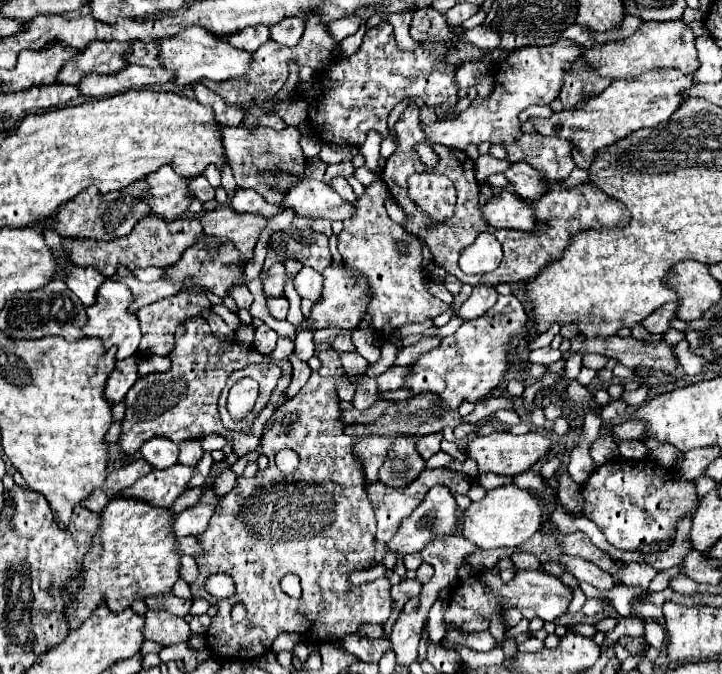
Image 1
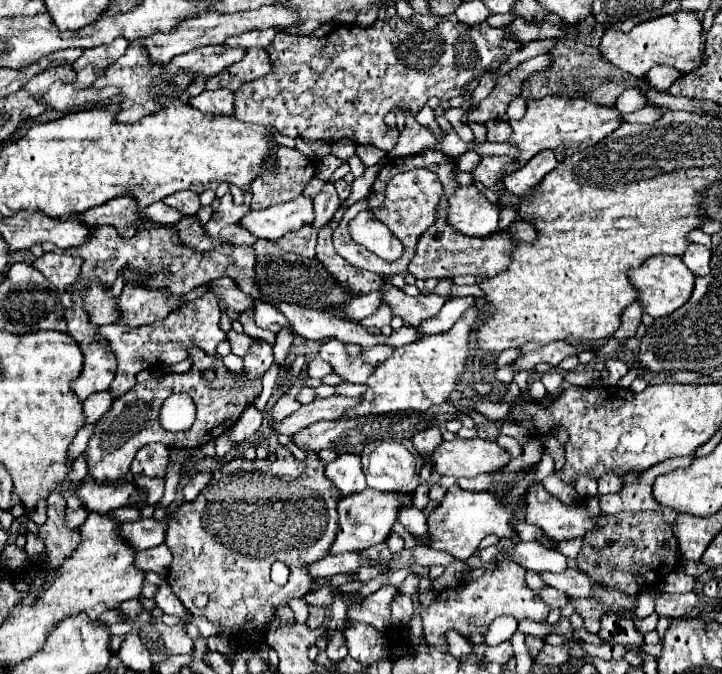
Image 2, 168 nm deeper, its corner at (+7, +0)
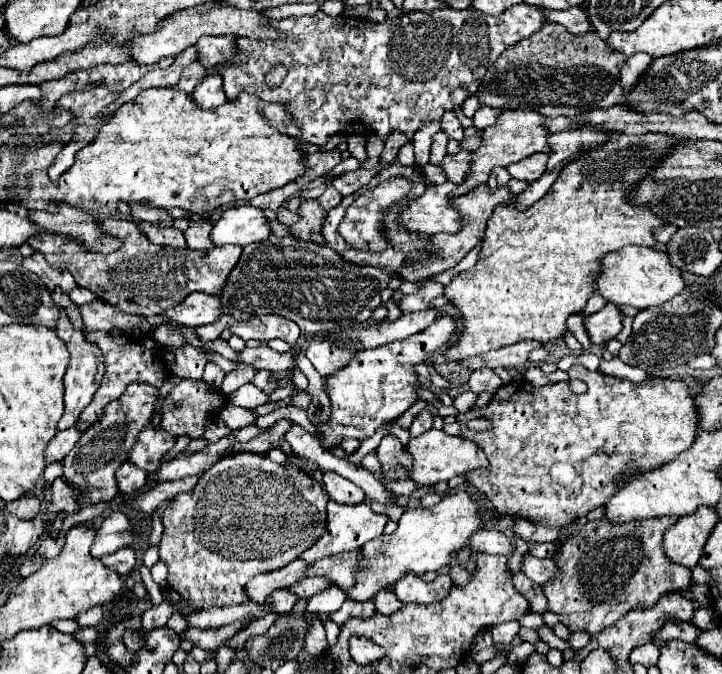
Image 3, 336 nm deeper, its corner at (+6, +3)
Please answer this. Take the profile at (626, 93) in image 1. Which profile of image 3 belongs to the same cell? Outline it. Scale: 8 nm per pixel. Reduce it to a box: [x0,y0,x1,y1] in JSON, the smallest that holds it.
[452,110,550,198]

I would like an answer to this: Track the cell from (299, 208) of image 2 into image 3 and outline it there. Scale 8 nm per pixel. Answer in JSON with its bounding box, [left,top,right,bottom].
[210,206,270,246]

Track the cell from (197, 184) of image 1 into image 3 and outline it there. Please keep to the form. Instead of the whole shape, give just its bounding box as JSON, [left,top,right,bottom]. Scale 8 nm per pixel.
[130,204,172,226]

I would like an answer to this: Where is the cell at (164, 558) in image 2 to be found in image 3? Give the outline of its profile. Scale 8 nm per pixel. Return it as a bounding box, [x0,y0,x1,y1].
[100,548,134,576]

